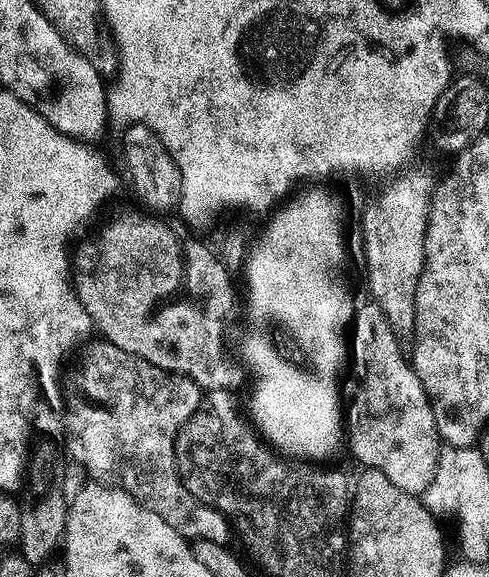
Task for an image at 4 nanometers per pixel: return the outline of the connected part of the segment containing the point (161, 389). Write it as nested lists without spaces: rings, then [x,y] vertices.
[[[96,338],[93,344],[88,344],[80,352],[80,369],[76,372],[76,397],[70,400],[70,411],[66,416],[66,441],[68,440],[67,451],[77,456],[90,471],[93,477],[99,478],[104,482],[115,482],[124,491],[132,495],[136,501],[142,506],[146,506],[146,510],[154,510],[154,514],[158,514],[158,518],[162,518],[162,522],[170,522],[170,526],[174,526],[174,530],[178,530],[178,534],[192,540],[210,540],[219,544],[228,544],[230,538],[230,525],[228,520],[216,508],[211,508],[208,504],[204,504],[198,498],[194,498],[194,494],[190,494],[190,490],[186,490],[184,483],[180,481],[180,475],[176,469],[176,435],[178,430],[186,421],[191,418],[197,410],[200,409],[200,401],[202,399],[202,389],[196,385],[188,374],[179,372],[169,372],[166,369],[159,368],[150,362],[141,359],[134,353],[119,348],[105,338]]]

